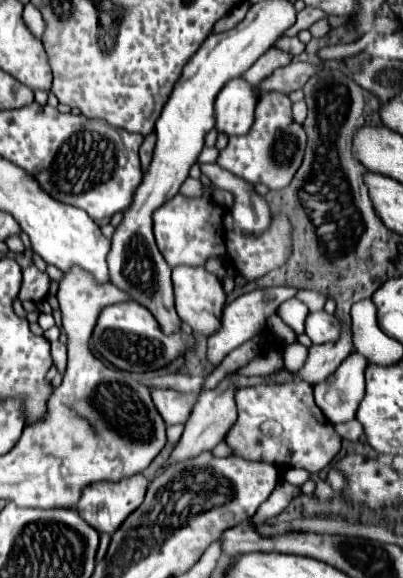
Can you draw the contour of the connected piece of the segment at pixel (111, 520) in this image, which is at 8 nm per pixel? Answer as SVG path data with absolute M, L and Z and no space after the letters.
M135 474L129 478L123 478L119 482L97 482L97 484L89 484L83 488L81 498L77 502L77 514L89 524L93 526L97 532L107 532L113 534L123 520L135 510L139 508L139 504L145 498L145 490L147 490L147 478L143 474Z

